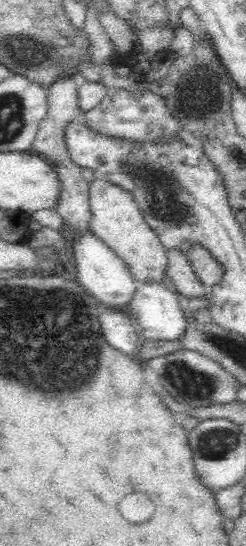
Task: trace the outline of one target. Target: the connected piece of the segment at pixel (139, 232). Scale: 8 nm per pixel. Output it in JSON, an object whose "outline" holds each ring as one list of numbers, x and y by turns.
{"outline":[[97,178,89,184,89,193,94,237,124,261,134,280,142,285,164,285,169,276,168,280,174,283,174,278,168,272,168,250,160,241,158,232,147,223,135,195,122,186]]}

